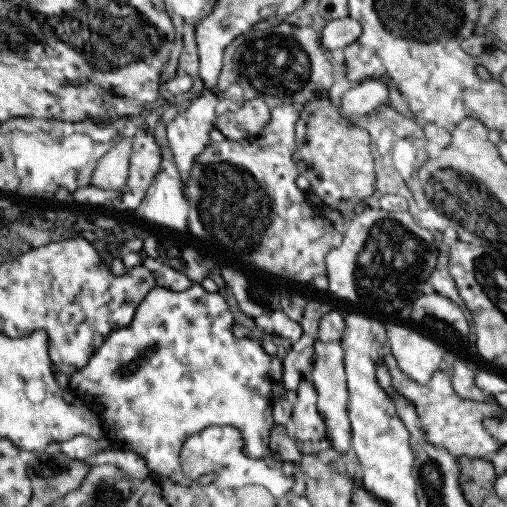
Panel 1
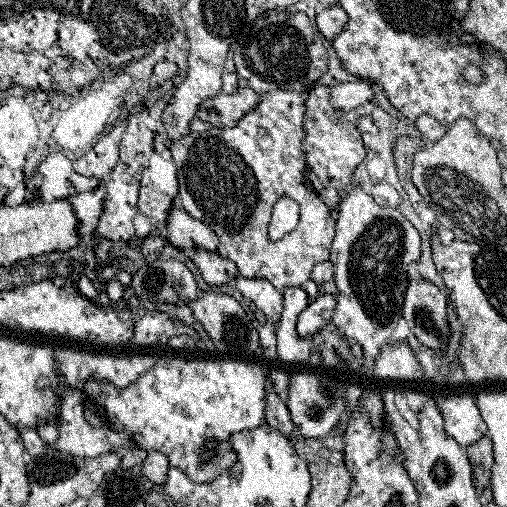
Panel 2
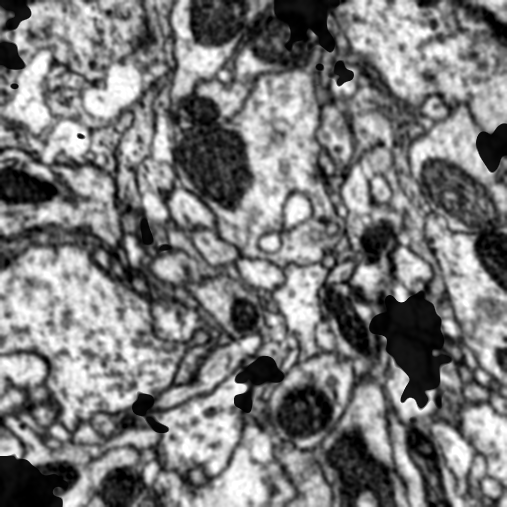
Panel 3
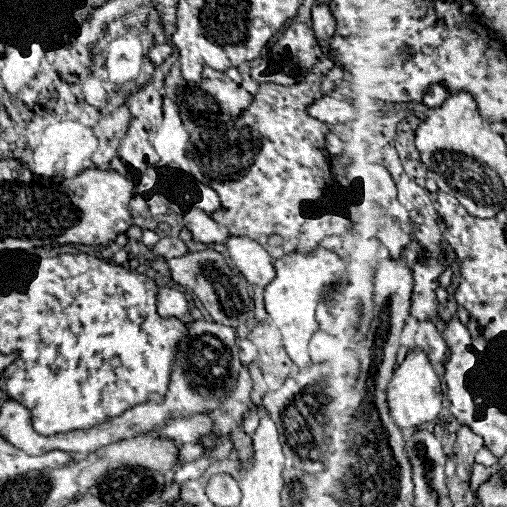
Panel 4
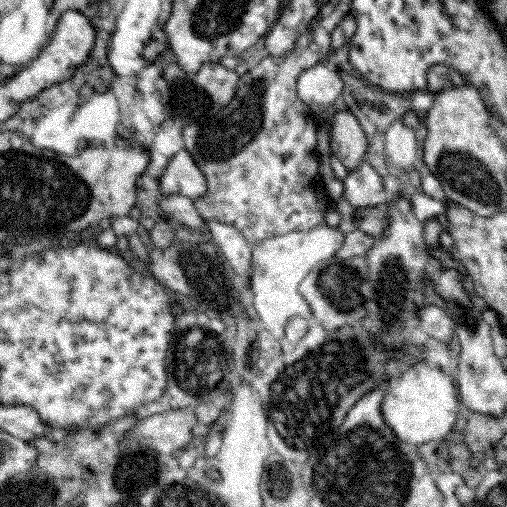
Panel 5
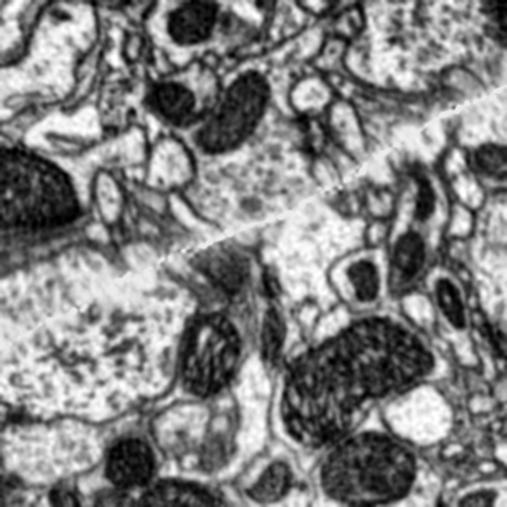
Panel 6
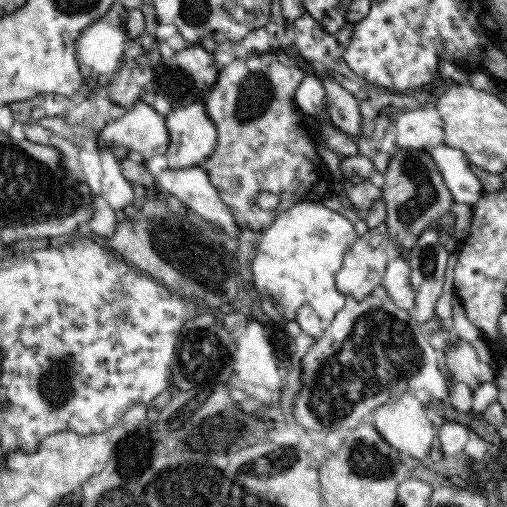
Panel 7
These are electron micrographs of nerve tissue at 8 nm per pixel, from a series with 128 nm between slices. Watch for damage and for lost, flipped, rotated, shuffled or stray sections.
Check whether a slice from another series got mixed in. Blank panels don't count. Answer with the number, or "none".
none

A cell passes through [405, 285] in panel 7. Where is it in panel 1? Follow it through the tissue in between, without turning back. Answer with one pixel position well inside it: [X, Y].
[464, 379]

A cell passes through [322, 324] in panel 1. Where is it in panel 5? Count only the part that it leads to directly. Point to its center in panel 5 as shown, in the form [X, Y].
[296, 329]

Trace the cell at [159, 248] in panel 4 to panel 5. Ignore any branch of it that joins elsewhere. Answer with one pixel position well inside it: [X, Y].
[162, 237]

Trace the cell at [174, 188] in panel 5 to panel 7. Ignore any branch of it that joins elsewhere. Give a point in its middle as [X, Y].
[191, 136]

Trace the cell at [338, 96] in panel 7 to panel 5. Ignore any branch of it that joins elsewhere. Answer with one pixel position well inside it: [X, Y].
[348, 141]

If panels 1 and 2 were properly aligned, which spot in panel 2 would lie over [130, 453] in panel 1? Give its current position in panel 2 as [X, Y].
[135, 454]

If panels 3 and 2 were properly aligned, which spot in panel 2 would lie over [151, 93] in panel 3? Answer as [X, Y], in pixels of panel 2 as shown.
[148, 91]

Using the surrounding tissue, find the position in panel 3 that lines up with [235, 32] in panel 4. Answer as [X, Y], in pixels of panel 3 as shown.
[223, 27]

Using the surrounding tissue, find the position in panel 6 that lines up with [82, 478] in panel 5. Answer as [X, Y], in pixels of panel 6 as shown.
[70, 468]

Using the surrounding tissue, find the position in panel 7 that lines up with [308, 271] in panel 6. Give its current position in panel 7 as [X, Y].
[309, 282]

